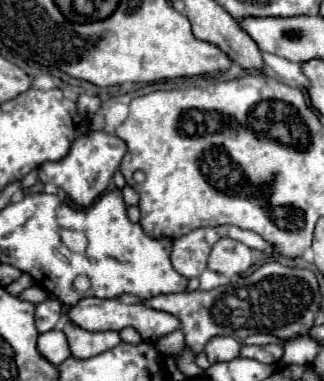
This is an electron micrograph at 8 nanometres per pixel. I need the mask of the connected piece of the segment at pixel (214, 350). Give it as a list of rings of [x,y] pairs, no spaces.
[[[214,336],[206,348],[204,354],[208,356],[208,360],[214,362],[224,362],[224,360],[234,360],[238,358],[238,350],[240,350],[240,342],[234,338],[226,338],[226,336]]]

